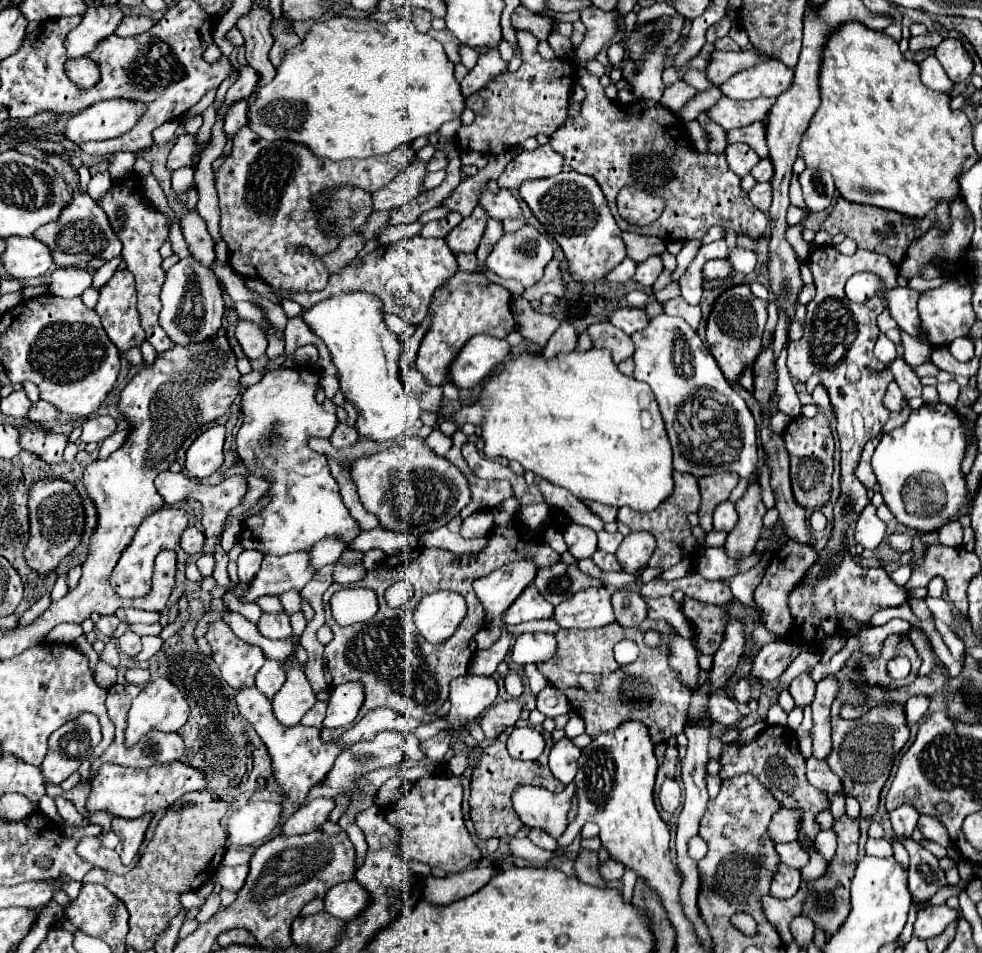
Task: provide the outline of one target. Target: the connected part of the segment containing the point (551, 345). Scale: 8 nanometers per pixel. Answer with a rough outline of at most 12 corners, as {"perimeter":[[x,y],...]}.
{"perimeter":[[570,322],[550,336],[544,358],[572,352],[578,344],[578,332]]}

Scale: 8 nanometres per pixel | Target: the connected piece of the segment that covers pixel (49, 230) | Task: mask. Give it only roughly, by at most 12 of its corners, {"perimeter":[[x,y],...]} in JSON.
{"perimeter":[[48,154],[72,200],[32,236],[60,268],[120,256],[106,214],[80,190],[78,170]]}

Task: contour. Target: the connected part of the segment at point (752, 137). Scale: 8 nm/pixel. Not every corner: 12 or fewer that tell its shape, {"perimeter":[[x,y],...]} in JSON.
{"perimeter":[[762,122],[728,130],[728,144],[744,142],[760,158],[768,158]]}

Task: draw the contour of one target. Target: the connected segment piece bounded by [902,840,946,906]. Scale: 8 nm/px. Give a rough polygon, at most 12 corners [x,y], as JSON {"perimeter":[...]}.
{"perimeter":[[914,840],[910,854],[908,886],[922,906],[946,886],[938,858]]}

